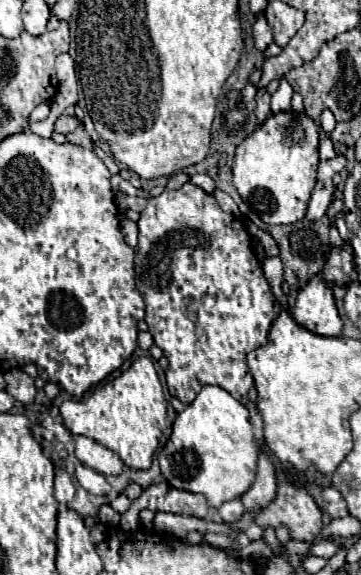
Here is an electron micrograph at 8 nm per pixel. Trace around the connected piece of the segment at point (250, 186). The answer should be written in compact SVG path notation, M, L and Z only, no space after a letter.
M281 111L269 115L235 151L233 183L241 199L267 225L295 223L307 213L319 167L319 121L307 113Z

